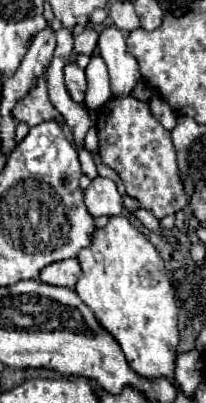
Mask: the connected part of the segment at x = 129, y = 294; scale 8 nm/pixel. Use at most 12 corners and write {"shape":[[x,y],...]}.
{"shape":[[124,215],[80,251],[78,297],[144,379],[174,381],[178,307]]}

